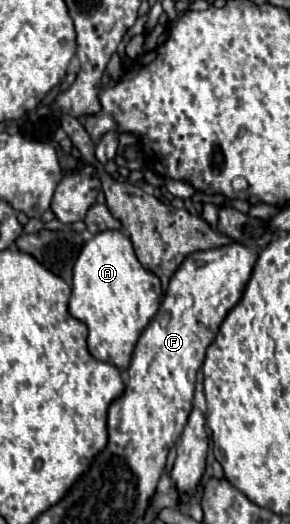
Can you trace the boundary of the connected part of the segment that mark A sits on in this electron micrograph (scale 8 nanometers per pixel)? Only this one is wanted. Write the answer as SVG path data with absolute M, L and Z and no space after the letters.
M106 230L84 244L74 264L74 284L70 296L70 314L88 326L88 350L100 360L126 370L142 330L160 308L162 286L156 274L150 274L138 262L130 238L120 230Z

